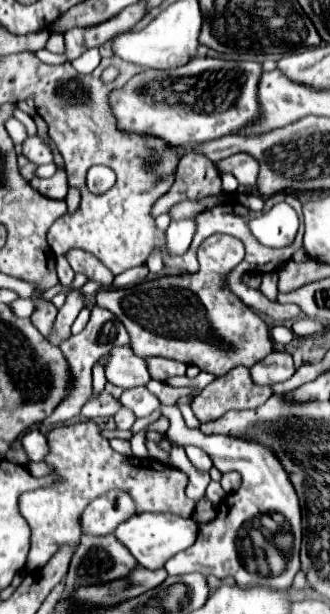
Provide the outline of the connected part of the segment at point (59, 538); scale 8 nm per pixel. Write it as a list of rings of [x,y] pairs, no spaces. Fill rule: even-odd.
[[[81,421],[75,425],[63,425],[47,435],[49,455],[45,463],[53,469],[57,477],[49,487],[39,487],[35,491],[27,491],[19,497],[19,509],[25,521],[31,527],[31,549],[27,555],[27,569],[41,569],[53,557],[53,553],[63,543],[77,545],[81,537],[79,517],[83,509],[93,501],[93,497],[109,491],[109,489],[125,489],[137,501],[139,511],[171,511],[182,517],[191,517],[196,503],[185,497],[187,475],[171,465],[153,461],[153,459],[137,459],[115,453],[109,447],[109,441],[101,435],[101,427],[95,421]]]

